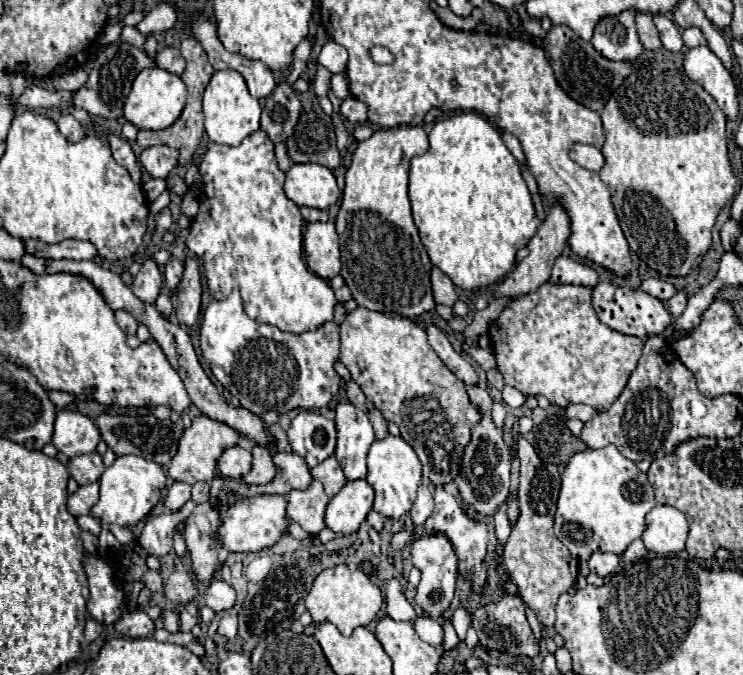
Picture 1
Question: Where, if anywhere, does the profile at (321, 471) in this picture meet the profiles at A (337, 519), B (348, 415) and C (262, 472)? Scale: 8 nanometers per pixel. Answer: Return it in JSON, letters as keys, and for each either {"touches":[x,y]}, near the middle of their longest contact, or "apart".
{"A":{"touches":[340,489]},"B":{"touches":[341,467]},"C":"apart"}

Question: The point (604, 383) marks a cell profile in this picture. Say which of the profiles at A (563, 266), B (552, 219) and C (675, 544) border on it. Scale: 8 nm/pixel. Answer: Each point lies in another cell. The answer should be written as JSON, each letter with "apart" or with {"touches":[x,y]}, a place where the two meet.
{"A":{"touches":[568,284]},"B":{"touches":[532,291]},"C":"apart"}

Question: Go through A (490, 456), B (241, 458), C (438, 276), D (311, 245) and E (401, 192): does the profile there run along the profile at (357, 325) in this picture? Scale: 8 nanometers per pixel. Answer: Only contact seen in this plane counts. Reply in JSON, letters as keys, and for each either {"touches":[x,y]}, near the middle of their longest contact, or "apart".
{"A":{"touches":[470,431]},"B":"apart","C":"apart","D":"apart","E":{"touches":[386,313]}}

